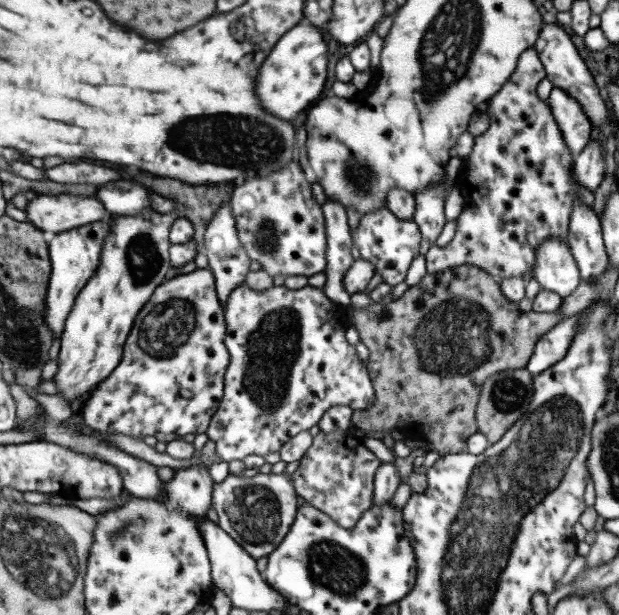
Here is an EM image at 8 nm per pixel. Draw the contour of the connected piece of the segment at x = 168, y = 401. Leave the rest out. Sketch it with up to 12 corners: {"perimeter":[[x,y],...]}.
{"perimeter":[[215,272],[180,273],[91,391],[95,433],[207,433],[231,365]]}

